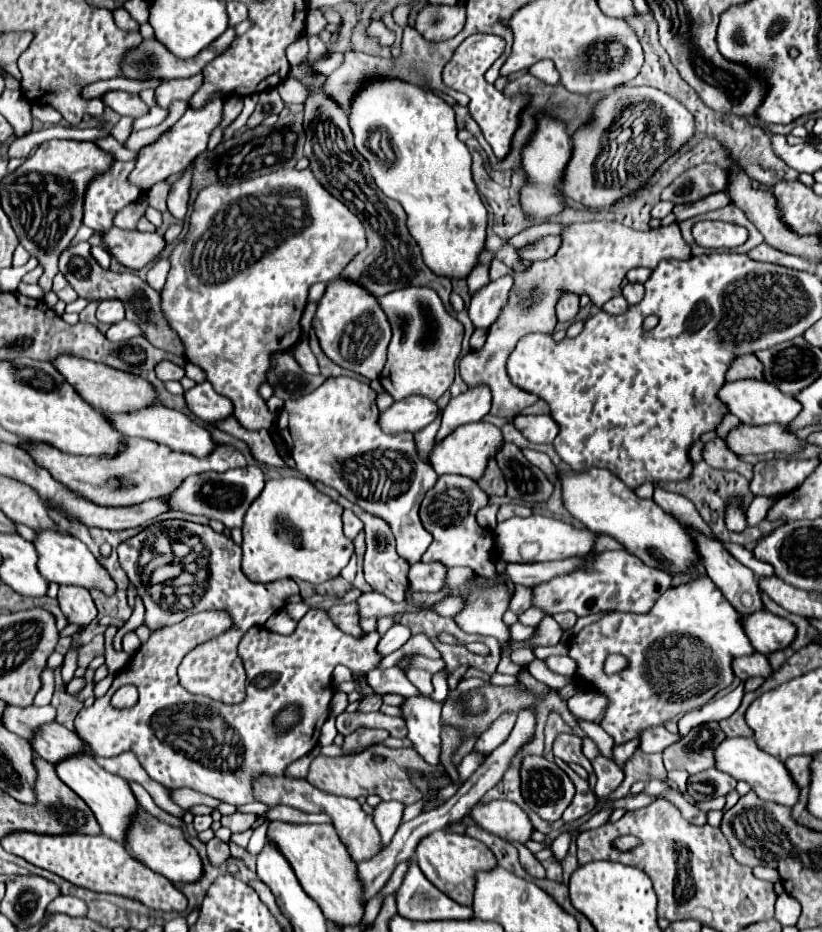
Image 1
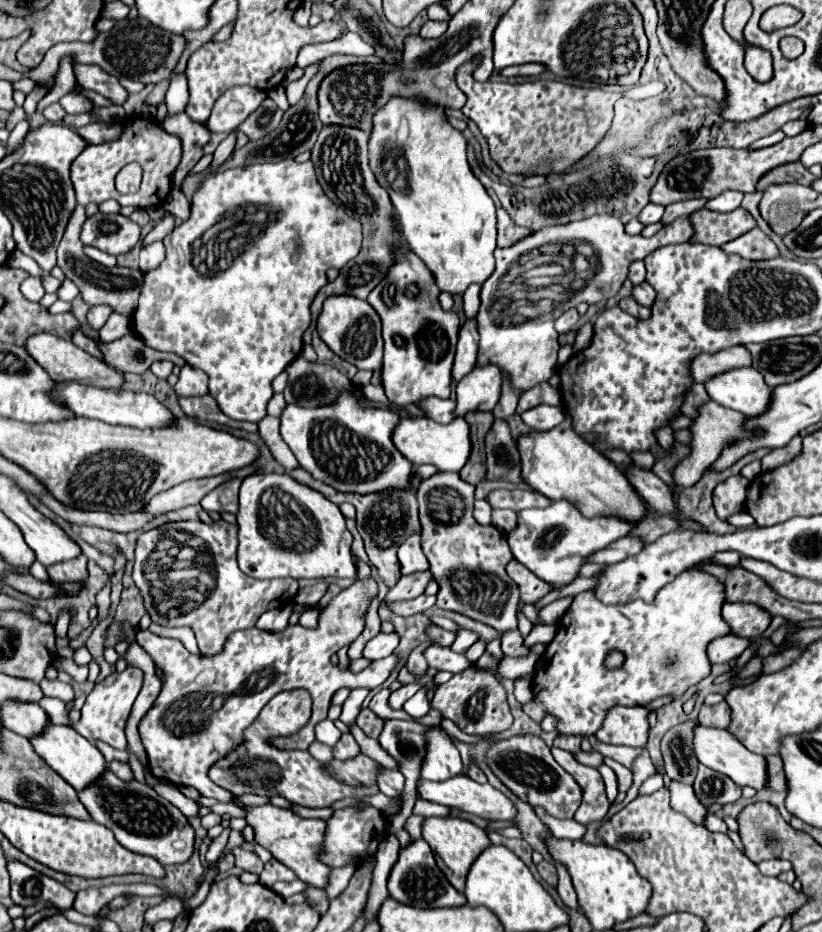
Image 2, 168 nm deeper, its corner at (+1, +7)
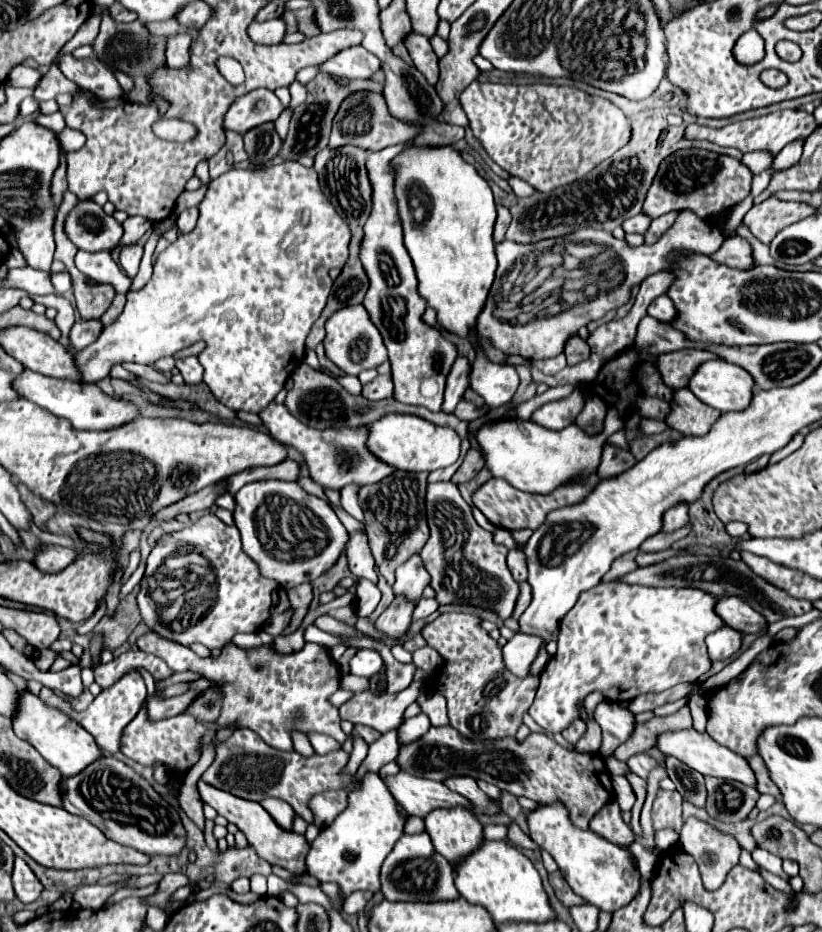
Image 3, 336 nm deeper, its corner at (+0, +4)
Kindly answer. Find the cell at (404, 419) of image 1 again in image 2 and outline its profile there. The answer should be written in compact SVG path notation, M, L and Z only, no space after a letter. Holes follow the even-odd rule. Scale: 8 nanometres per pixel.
M429 396L429 398L423 398L417 402L417 408L431 420L435 422L441 422L441 424L447 424L451 422L455 416L451 416L453 408L455 408L455 402L453 400L441 400L441 398L435 398L435 396Z

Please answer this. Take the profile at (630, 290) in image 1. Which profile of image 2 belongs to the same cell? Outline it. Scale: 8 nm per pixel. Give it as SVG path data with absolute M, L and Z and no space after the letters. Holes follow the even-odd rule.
M641 282L641 284L633 286L633 298L635 298L641 306L651 306L653 300L655 300L655 290L653 290L647 282Z

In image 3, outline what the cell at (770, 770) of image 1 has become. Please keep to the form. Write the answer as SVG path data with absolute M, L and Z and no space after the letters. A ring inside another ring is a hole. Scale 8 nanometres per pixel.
M684 729L684 731L674 731L674 733L660 733L656 739L656 747L660 753L664 753L666 757L676 757L678 761L682 761L684 765L692 767L694 771L702 773L702 775L712 775L712 777L720 777L720 779L732 779L732 781L740 781L744 785L754 787L756 785L756 777L754 771L750 769L748 761L742 755L736 755L734 751L722 747L720 743L716 743L708 733L698 733L696 729Z

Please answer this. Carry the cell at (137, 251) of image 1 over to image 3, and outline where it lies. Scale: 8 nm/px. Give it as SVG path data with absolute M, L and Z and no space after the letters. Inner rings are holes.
M94 199L78 201L68 213L64 231L68 239L82 251L112 251L120 241L122 225L106 215Z

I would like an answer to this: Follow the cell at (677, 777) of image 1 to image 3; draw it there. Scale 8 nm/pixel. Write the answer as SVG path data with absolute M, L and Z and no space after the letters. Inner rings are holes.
M694 817L688 819L680 831L680 849L694 857L694 861L700 867L704 887L708 891L716 891L726 881L726 875L730 873L730 869L740 863L740 845L730 835L716 831L712 825L698 821Z

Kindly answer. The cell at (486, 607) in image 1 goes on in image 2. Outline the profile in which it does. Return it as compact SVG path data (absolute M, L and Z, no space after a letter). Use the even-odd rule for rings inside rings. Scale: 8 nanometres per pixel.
M437 472L421 480L417 490L421 544L429 560L429 570L439 582L437 606L479 620L499 634L517 628L519 588L507 576L505 566L513 560L507 538L495 526L481 526L473 518L475 486L467 484L459 472Z

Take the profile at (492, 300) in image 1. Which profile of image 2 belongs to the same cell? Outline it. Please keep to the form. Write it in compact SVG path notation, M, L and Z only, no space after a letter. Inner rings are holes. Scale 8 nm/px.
M477 318L465 320L465 324L459 330L459 342L457 342L457 354L453 364L453 380L461 380L467 372L475 368L475 356L477 356L477 344L479 344L479 332L477 332Z

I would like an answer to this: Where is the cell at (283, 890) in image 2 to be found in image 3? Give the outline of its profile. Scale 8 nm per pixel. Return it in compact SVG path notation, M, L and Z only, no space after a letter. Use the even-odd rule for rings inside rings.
M368 773L358 791L348 795L348 807L334 819L334 823L320 831L320 835L310 845L306 855L308 875L318 881L332 881L340 887L340 899L344 901L350 893L366 889L380 889L380 867L386 855L394 849L396 841L404 835L404 825L408 817L400 815L392 795L380 775Z

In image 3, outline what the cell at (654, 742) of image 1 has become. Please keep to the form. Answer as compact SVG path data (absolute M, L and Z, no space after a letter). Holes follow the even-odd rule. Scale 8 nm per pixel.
M602 701L594 709L594 719L598 721L598 725L602 727L602 733L604 733L604 739L602 739L604 743L602 743L600 751L604 751L606 759L610 759L612 751L618 747L618 743L626 741L626 735L618 737L614 733L626 733L626 731L620 731L620 725L622 725L622 729L626 729L626 725L634 729L634 715L628 709L622 709L618 703Z

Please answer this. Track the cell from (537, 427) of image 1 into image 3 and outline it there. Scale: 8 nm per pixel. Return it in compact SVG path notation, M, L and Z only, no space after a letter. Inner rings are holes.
M574 389L568 397L550 401L532 413L532 421L546 429L564 429L572 425L578 413L584 407L584 395L580 389Z

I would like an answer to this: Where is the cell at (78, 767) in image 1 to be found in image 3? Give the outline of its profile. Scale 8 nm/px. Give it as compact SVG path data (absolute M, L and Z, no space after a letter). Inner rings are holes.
M20 691L16 711L12 717L12 725L14 725L14 733L20 739L28 741L32 747L36 747L36 751L50 765L54 765L64 777L76 775L76 771L82 771L84 767L88 767L88 763L92 763L92 759L102 757L94 737L84 727L80 727L64 711L46 705L38 695L34 695L30 691Z

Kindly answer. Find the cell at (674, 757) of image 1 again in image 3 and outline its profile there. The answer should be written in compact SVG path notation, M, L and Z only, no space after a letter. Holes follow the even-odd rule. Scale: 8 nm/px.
M666 757L666 771L668 771L668 777L676 785L676 791L684 797L684 801L688 801L696 807L706 805L708 793L704 787L704 777L698 771L684 767L684 763L680 763L678 759L672 759L672 757Z

